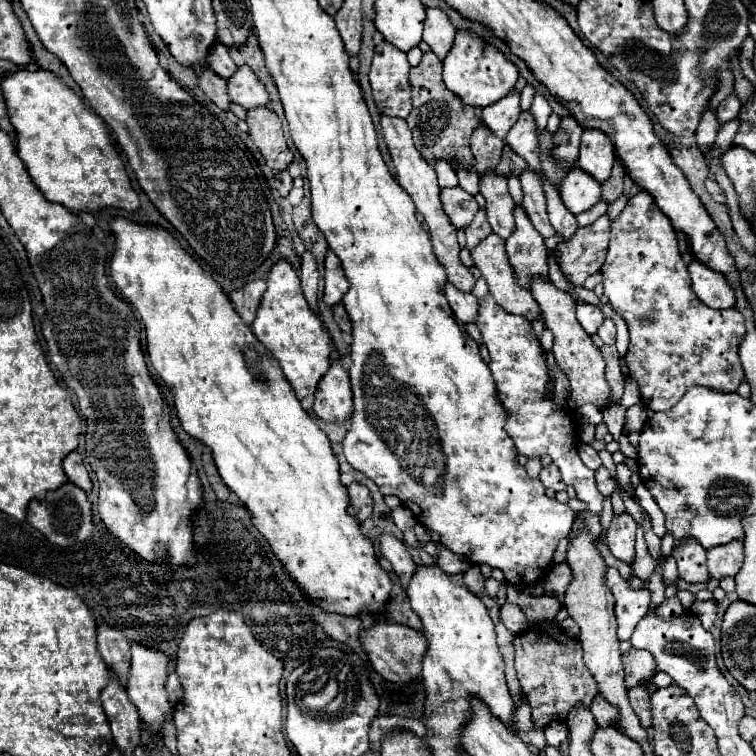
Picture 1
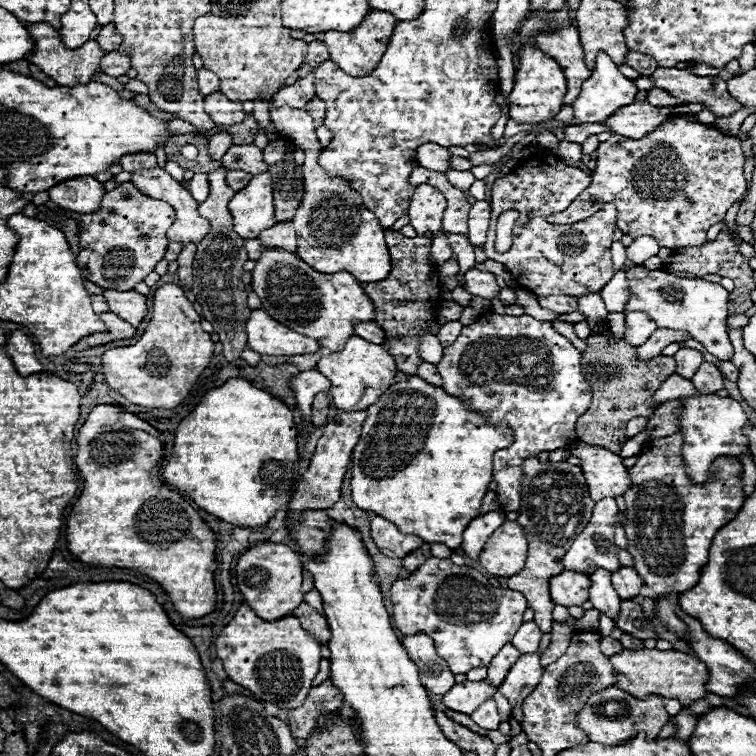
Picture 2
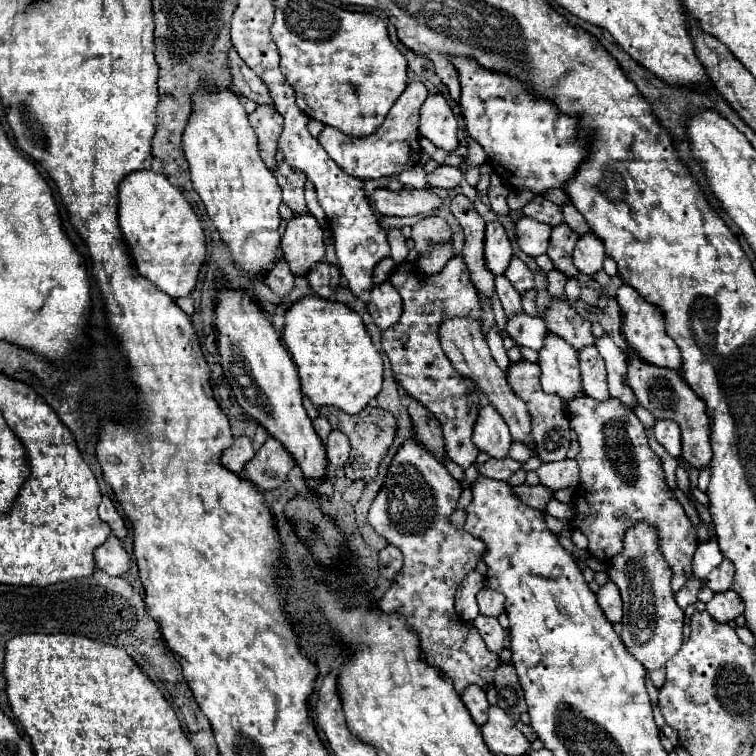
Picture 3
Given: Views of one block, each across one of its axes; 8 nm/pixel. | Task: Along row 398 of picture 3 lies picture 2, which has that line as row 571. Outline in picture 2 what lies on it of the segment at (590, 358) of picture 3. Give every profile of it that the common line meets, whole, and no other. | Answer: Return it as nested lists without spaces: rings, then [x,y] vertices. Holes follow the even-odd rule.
[[[596,570],[592,576],[592,590],[590,590],[590,602],[594,604],[596,610],[600,610],[602,614],[606,614],[608,618],[616,620],[616,616],[620,614],[620,596],[616,594],[616,590],[612,588],[610,582],[610,572],[604,570]]]

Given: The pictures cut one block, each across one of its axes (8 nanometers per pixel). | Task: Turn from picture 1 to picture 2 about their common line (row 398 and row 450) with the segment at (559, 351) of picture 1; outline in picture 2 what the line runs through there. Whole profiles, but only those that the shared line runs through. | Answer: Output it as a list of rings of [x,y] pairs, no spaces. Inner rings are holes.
[[[584,442],[572,444],[570,452],[582,460],[580,468],[584,470],[592,500],[602,500],[606,496],[618,498],[630,488],[628,468],[618,454],[606,448],[588,446]]]

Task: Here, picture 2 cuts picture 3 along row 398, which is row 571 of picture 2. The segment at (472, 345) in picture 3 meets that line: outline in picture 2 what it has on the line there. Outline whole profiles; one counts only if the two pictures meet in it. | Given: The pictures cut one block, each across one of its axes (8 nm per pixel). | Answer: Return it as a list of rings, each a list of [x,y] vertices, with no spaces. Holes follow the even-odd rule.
[[[504,522],[486,542],[478,562],[494,576],[512,576],[524,568],[528,542],[518,522]]]

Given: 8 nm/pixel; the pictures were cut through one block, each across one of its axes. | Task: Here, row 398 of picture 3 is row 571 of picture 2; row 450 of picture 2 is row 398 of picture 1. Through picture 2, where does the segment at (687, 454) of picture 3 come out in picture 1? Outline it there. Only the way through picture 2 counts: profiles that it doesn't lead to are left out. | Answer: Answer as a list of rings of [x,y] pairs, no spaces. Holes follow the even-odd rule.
[[[638,192],[628,200],[626,208],[612,222],[610,248],[602,264],[604,294],[610,306],[626,320],[630,330],[630,346],[626,352],[626,364],[630,376],[638,382],[642,402],[654,410],[672,408],[692,386],[706,386],[716,392],[736,392],[744,382],[744,370],[738,358],[738,344],[746,334],[744,316],[732,310],[712,310],[698,300],[690,286],[688,268],[680,256],[676,232],[670,220],[660,212],[648,192]]]

